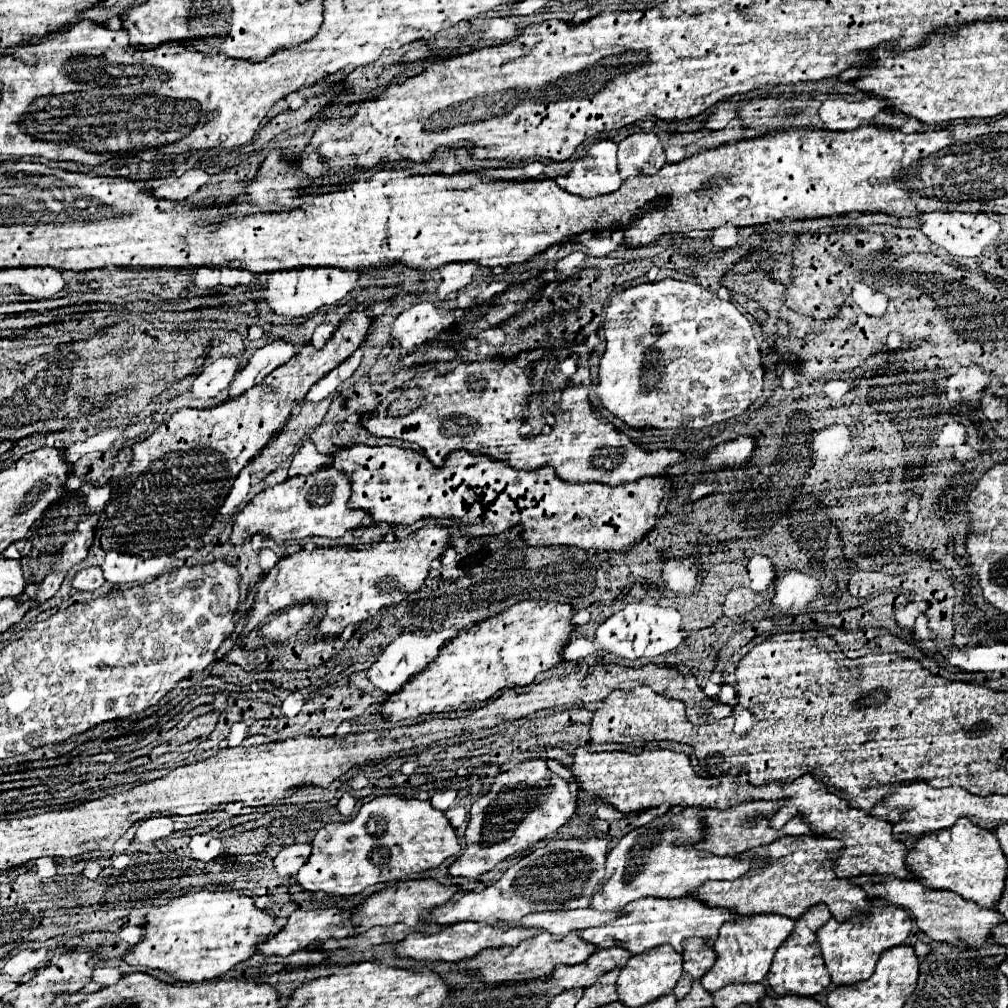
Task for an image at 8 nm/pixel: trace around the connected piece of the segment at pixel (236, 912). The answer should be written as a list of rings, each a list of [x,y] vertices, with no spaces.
[[[195,891],[171,899],[167,905],[151,907],[143,927],[143,939],[133,945],[123,959],[129,965],[161,969],[183,983],[201,983],[223,977],[229,969],[255,955],[257,943],[267,941],[279,931],[273,915],[257,909],[251,897],[233,891]]]

